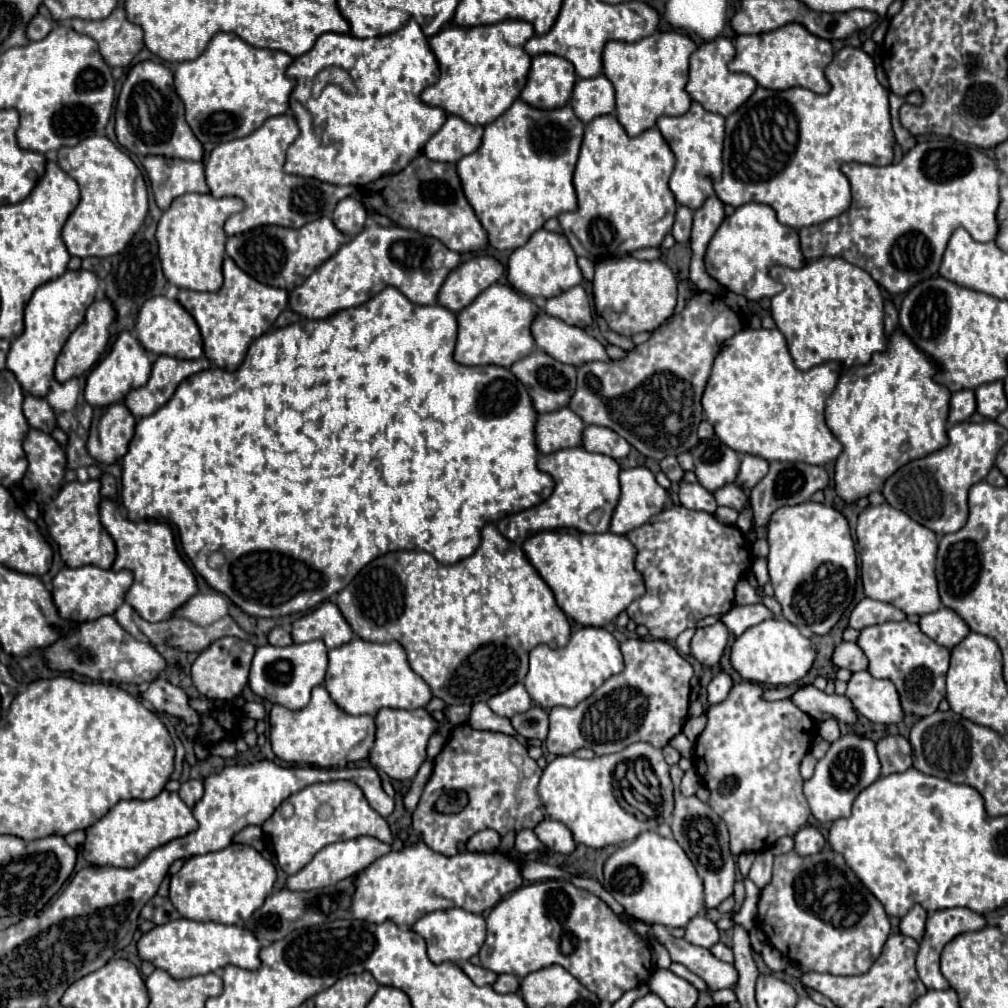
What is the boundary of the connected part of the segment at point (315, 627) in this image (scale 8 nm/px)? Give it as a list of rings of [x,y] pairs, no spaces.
[[[323,602],[293,622],[291,636],[293,642],[309,642],[319,638],[331,650],[347,644],[353,638],[353,630],[333,602]]]

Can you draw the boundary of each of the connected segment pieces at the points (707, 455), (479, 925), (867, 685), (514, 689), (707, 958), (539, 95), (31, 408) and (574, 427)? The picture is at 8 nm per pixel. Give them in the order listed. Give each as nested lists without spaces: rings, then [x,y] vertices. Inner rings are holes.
[[[709,438],[693,448],[695,474],[709,492],[733,482],[739,470],[739,454],[725,446],[719,438]]]
[[[437,910],[431,914],[425,914],[419,922],[413,924],[413,930],[421,934],[427,942],[427,954],[433,962],[463,962],[471,956],[479,954],[483,942],[485,942],[485,918],[479,914],[471,914],[465,910]]]
[[[853,672],[847,682],[845,696],[853,708],[867,720],[877,724],[895,724],[903,718],[899,694],[889,680],[877,680],[869,672]]]
[[[515,684],[509,690],[489,698],[487,706],[497,714],[497,716],[505,716],[505,718],[513,718],[519,712],[525,712],[531,708],[531,698],[525,690],[523,684]]]
[[[649,924],[649,938],[663,944],[673,962],[683,964],[687,970],[701,976],[711,990],[733,988],[737,982],[737,970],[733,964],[717,960],[707,948],[693,946],[683,938],[675,938],[669,928],[661,924]]]
[[[555,54],[533,56],[521,100],[541,110],[565,106],[571,98],[575,80],[575,68],[565,58]]]
[[[25,394],[23,414],[25,414],[27,424],[29,424],[31,428],[43,430],[43,432],[47,432],[47,434],[55,428],[55,414],[53,414],[51,406],[45,402],[45,398],[37,398],[37,396]]]
[[[567,406],[537,414],[535,422],[535,444],[541,454],[551,454],[561,448],[571,448],[581,444],[581,430],[585,428],[583,420],[573,414]]]

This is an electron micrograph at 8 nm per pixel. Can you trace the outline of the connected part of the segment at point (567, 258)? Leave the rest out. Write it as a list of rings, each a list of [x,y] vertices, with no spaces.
[[[539,228],[537,232],[533,232],[523,246],[511,252],[509,264],[507,264],[507,278],[517,292],[529,298],[553,298],[569,290],[571,286],[581,284],[583,280],[581,270],[575,262],[575,252],[569,246],[567,238],[561,234],[549,232],[545,228]]]

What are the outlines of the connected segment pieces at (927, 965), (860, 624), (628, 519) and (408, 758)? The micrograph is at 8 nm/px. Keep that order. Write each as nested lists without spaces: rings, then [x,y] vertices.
[[[949,908],[949,910],[937,910],[933,912],[929,918],[927,918],[927,928],[925,928],[925,936],[919,944],[919,954],[917,954],[917,972],[919,972],[919,978],[923,980],[923,984],[927,988],[935,988],[935,990],[947,990],[949,988],[949,982],[943,978],[943,974],[939,972],[939,956],[941,956],[941,950],[959,934],[963,932],[977,932],[981,928],[987,926],[987,920],[985,916],[977,914],[977,912],[971,912],[967,908]]]
[[[863,598],[851,612],[849,616],[849,626],[855,630],[861,630],[865,626],[873,626],[873,624],[883,624],[889,620],[905,620],[907,616],[887,604],[887,602],[879,602],[879,600],[871,600],[871,598]]]
[[[645,466],[621,470],[619,482],[621,496],[611,516],[609,532],[627,534],[663,510],[667,502],[667,490],[655,482],[653,472]]]
[[[381,708],[375,714],[375,742],[369,754],[369,762],[383,770],[393,780],[411,780],[419,766],[425,762],[425,748],[429,736],[435,732],[437,722],[425,712],[425,708],[419,710],[393,710],[393,708]]]

